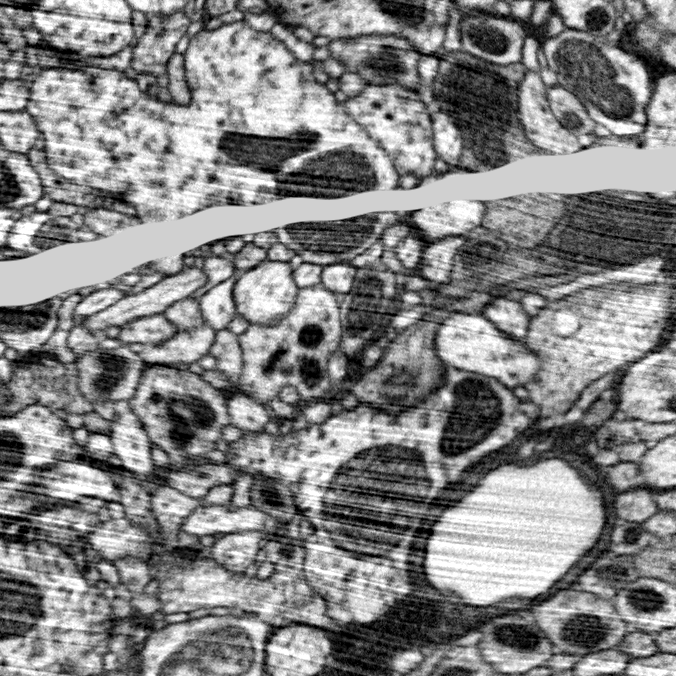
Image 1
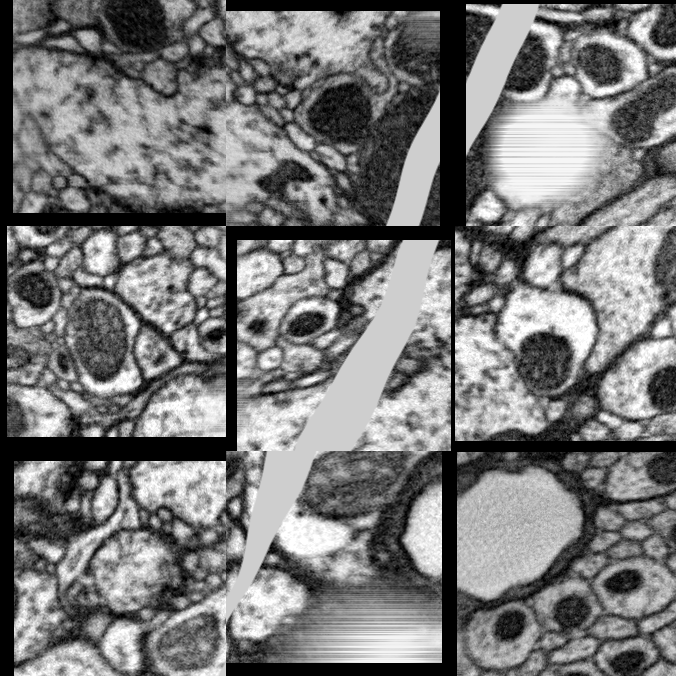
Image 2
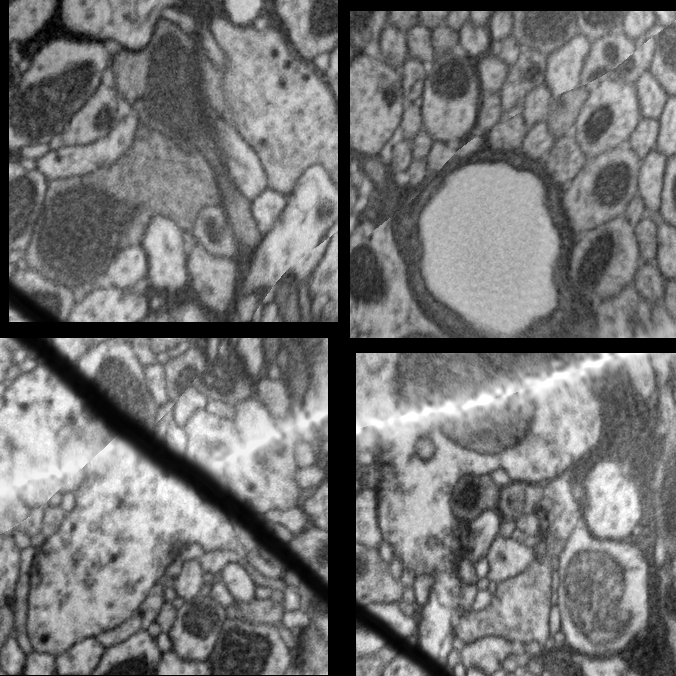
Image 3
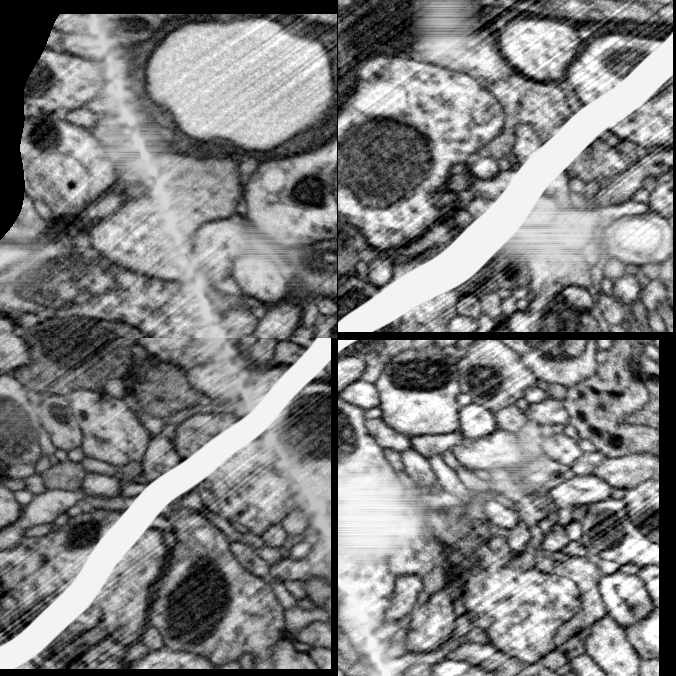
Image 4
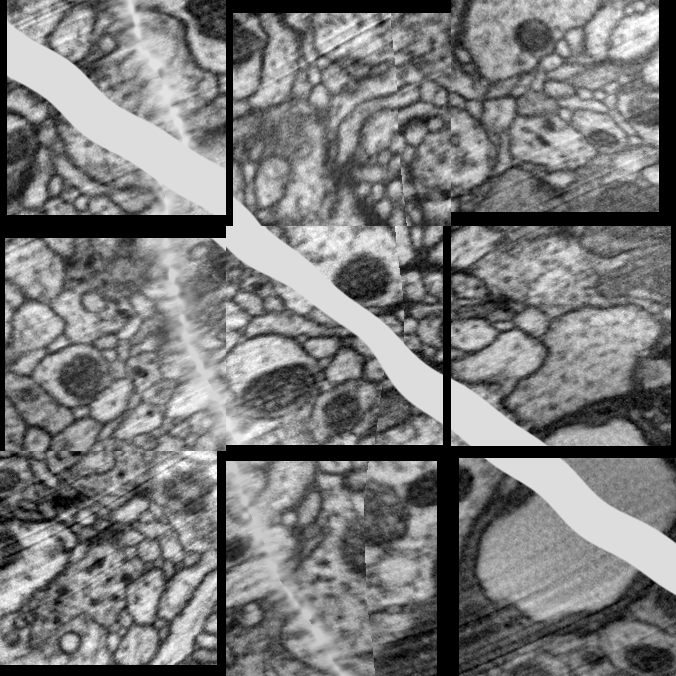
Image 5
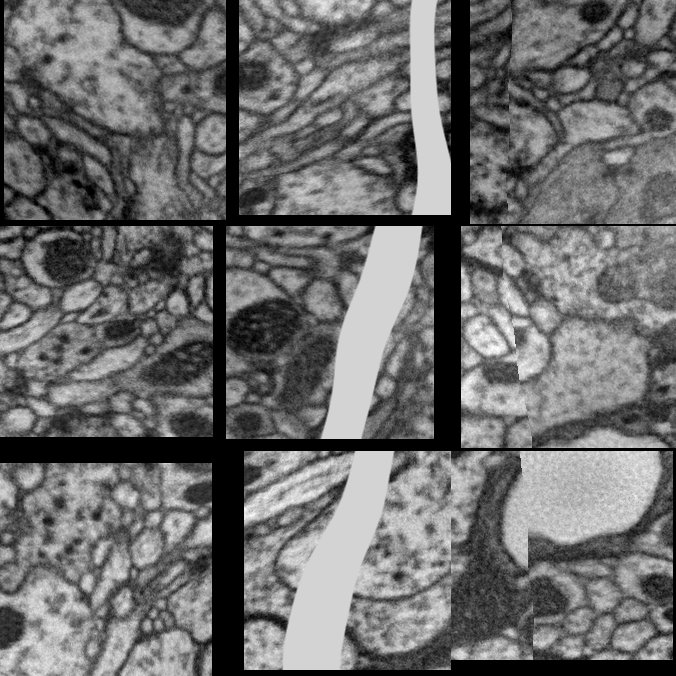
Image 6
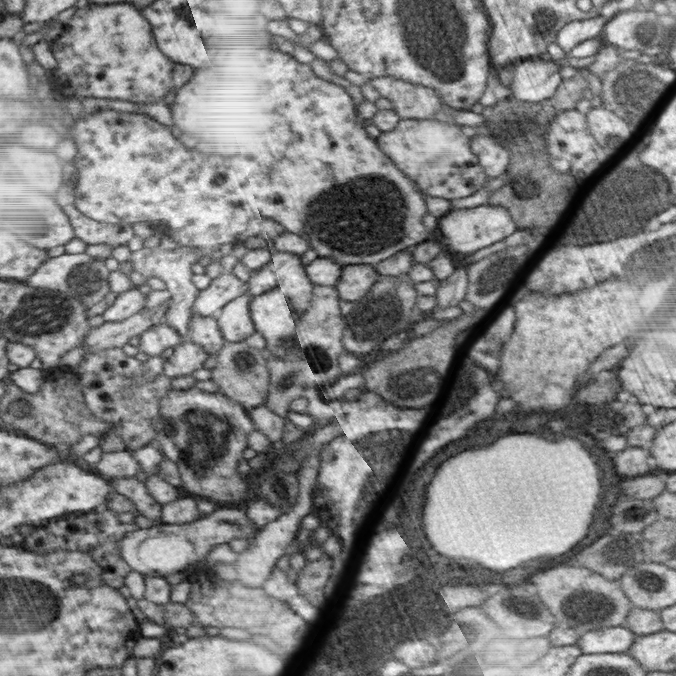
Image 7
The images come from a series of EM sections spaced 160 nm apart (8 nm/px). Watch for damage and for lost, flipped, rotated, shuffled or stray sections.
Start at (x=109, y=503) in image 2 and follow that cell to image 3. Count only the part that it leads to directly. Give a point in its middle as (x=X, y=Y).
(x=489, y=653)

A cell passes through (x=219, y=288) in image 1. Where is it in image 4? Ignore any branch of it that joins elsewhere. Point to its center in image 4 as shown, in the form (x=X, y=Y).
(x=475, y=420)

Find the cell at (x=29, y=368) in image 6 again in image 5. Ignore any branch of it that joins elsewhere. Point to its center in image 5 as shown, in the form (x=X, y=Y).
(x=113, y=489)

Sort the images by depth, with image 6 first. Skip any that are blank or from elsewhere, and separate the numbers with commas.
6, 5, 4, 7, 1, 3, 2

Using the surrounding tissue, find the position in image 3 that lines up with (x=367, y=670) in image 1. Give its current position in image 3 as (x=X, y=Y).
(x=648, y=420)

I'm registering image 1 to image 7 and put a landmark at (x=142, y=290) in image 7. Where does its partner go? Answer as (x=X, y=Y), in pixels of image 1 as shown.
(x=119, y=286)

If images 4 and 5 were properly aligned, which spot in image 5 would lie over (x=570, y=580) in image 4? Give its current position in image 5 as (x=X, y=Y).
(x=92, y=310)

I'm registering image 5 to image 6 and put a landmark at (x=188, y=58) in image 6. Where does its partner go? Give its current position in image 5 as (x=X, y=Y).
(x=256, y=106)

